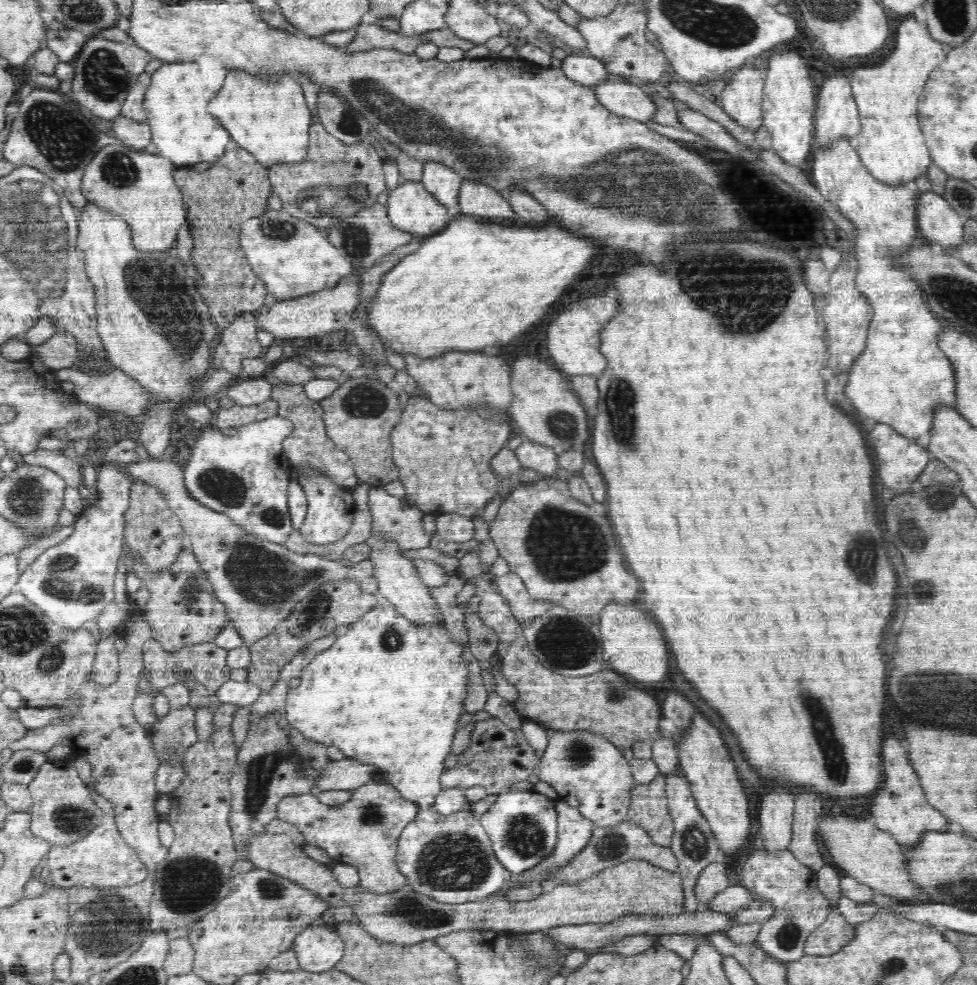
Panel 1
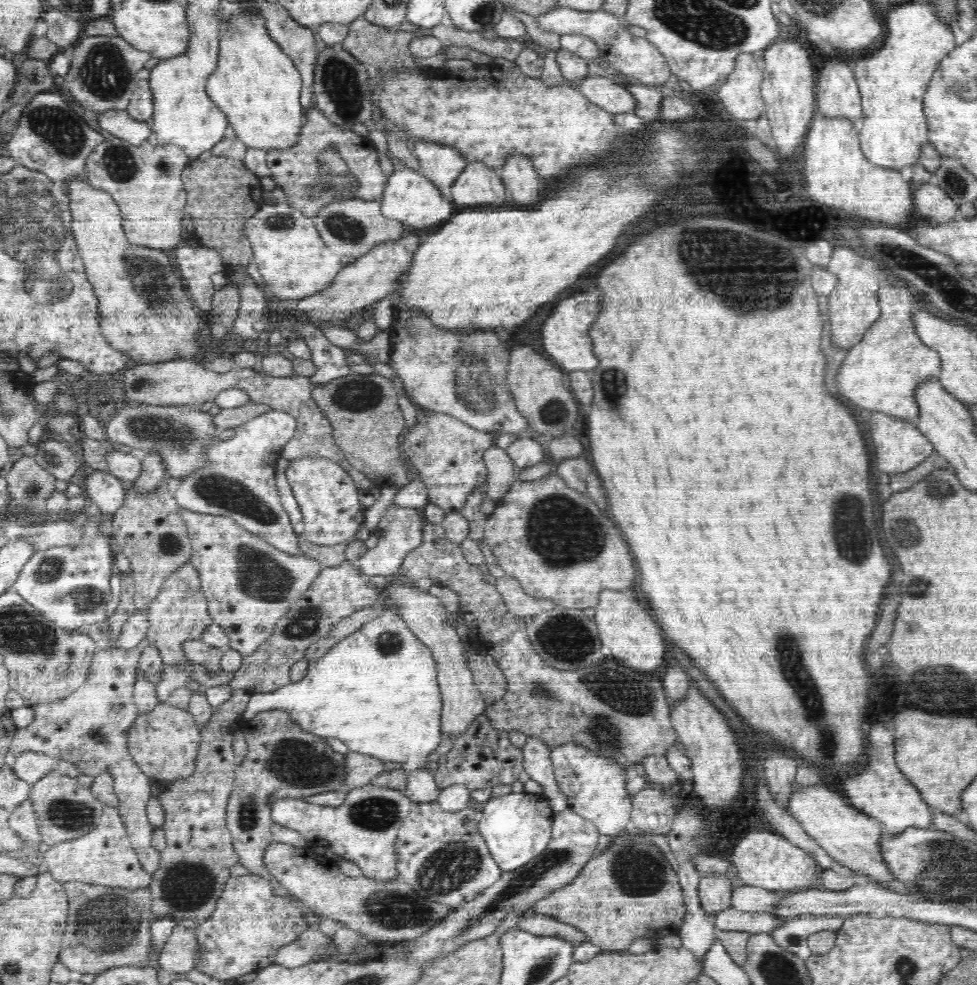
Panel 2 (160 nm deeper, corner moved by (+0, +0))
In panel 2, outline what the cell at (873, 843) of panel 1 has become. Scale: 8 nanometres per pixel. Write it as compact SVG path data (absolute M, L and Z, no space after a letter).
M826 786L795 787L788 799L788 813L801 824L826 852L854 874L871 878L878 885L896 885L896 879L882 853L882 825L874 818L848 806L838 792Z

